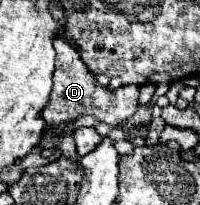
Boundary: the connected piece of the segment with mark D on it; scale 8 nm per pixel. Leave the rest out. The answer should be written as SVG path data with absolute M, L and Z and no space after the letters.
M56 37L54 49L56 49L54 87L50 93L50 101L46 103L46 107L40 113L40 117L48 125L60 125L66 121L74 121L80 115L94 115L100 123L116 127L136 113L136 109L138 109L138 87L136 85L122 85L120 89L110 91L108 87L102 87L94 81L88 67L84 67L80 53L76 49L72 49L64 39Z

